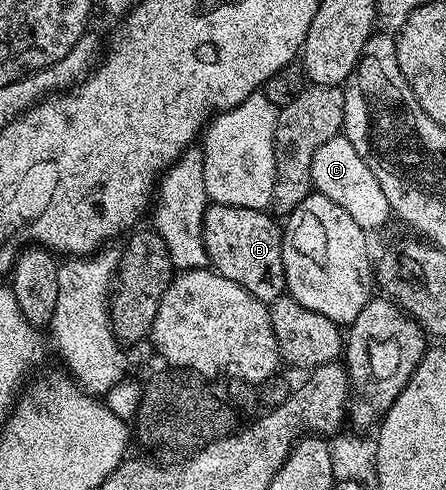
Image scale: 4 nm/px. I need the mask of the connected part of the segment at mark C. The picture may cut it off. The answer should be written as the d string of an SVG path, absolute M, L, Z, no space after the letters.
M343 135L326 139L326 143L322 143L314 153L312 187L315 192L326 195L326 199L334 199L334 203L338 203L338 207L342 207L342 211L346 211L346 215L350 215L350 219L354 219L354 223L358 223L358 227L365 231L382 228L388 217L393 216L390 203L386 203L386 194L382 192L378 179L374 179L374 171L366 167L362 155L354 151Z

